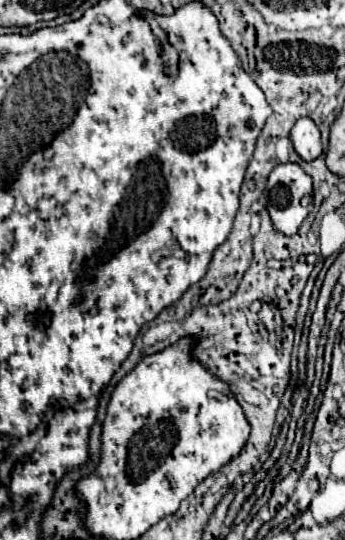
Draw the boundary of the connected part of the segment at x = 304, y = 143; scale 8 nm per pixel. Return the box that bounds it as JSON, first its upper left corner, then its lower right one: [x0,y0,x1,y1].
[290,117,322,161]

